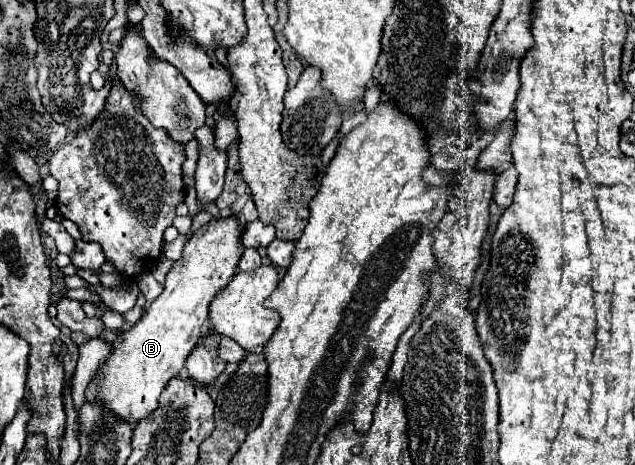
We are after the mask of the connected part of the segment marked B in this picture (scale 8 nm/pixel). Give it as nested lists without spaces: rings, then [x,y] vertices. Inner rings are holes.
[[[234,216],[214,220],[202,226],[200,230],[196,230],[194,236],[186,242],[182,256],[172,264],[172,270],[166,274],[162,294],[150,306],[146,306],[142,318],[130,330],[122,332],[120,342],[114,346],[112,354],[108,356],[108,360],[102,364],[102,368],[96,372],[94,380],[90,382],[86,390],[86,398],[94,400],[98,396],[100,402],[106,408],[110,408],[110,412],[118,414],[126,422],[138,422],[140,418],[154,412],[154,408],[158,408],[158,396],[162,388],[168,384],[172,376],[180,374],[180,370],[184,368],[186,356],[192,352],[194,344],[202,336],[202,326],[208,320],[208,308],[214,294],[222,290],[236,274],[240,252],[242,252],[240,230],[238,230],[238,220]]]

